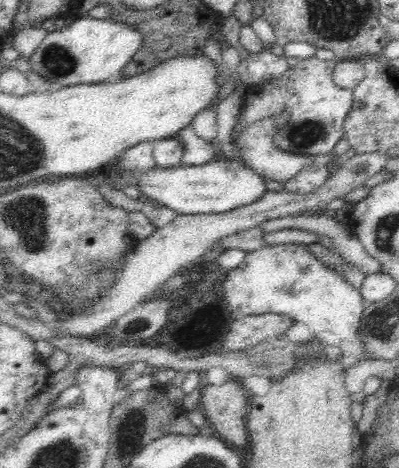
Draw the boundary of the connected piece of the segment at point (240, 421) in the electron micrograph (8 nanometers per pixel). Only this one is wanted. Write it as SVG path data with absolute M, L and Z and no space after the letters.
M231 378L223 385L202 385L199 407L203 411L211 431L234 447L249 444L246 415L250 400L245 397L240 381Z

